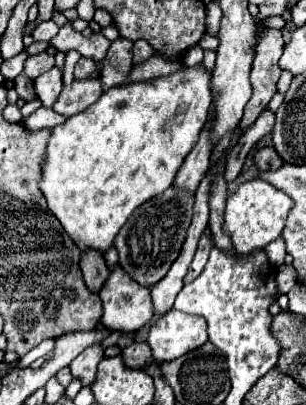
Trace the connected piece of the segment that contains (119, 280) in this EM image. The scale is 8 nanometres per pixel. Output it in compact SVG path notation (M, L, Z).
M120 265L110 269L110 275L100 291L100 299L104 305L102 323L108 329L138 331L154 317L150 287L134 283Z

